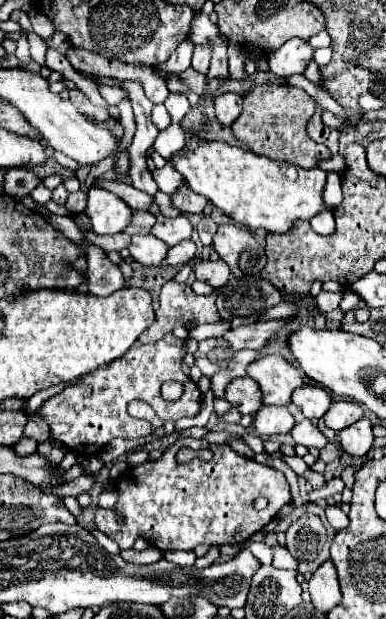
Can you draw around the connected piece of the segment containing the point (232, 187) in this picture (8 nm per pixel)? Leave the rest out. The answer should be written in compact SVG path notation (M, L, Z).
M203 141L195 151L183 147L179 153L171 155L169 163L185 177L185 183L195 193L209 199L237 225L265 229L269 233L285 233L295 219L311 219L325 209L321 191L327 173L319 167L291 167L289 163L271 161L223 141Z

